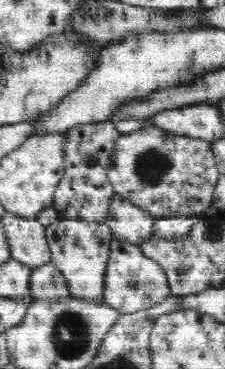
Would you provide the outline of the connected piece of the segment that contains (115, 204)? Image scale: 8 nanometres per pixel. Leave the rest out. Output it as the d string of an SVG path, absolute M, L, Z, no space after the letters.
M118 194L112 197L105 220L115 238L132 244L140 245L155 235L155 218Z

